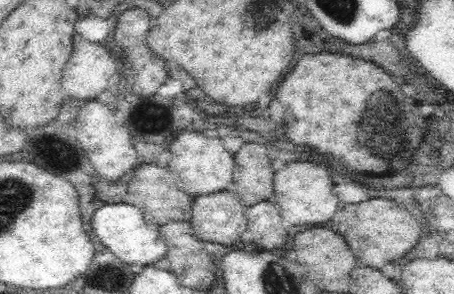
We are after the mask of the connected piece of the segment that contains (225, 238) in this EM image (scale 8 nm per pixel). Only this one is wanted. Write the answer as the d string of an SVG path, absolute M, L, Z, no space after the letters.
M230 190L194 197L192 231L205 242L220 243L222 249L240 240L247 229L246 208Z

